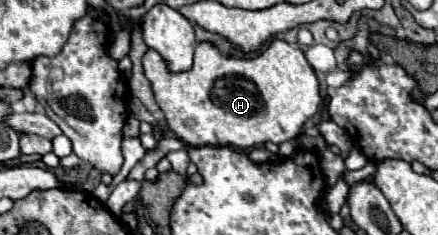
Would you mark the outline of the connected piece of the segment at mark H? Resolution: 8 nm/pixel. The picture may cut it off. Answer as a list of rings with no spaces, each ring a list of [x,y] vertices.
[[[272,40],[272,44],[254,58],[224,56],[212,42],[198,42],[194,64],[186,72],[172,72],[166,60],[156,50],[150,48],[144,54],[144,72],[146,78],[152,82],[154,98],[162,108],[170,130],[186,146],[252,148],[268,140],[280,144],[284,140],[296,138],[302,130],[302,124],[316,114],[322,102],[316,72],[308,64],[302,48],[288,44],[284,40]]]

